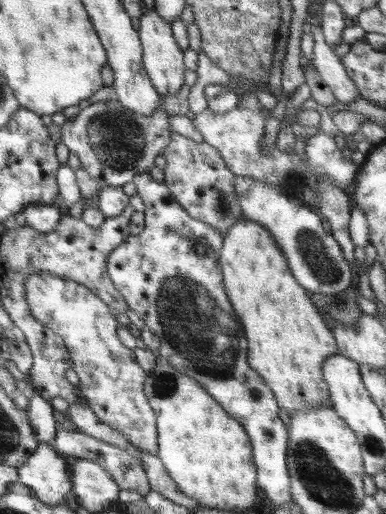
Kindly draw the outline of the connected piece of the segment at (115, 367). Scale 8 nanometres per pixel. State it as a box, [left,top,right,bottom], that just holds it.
[26,272,158,456]

